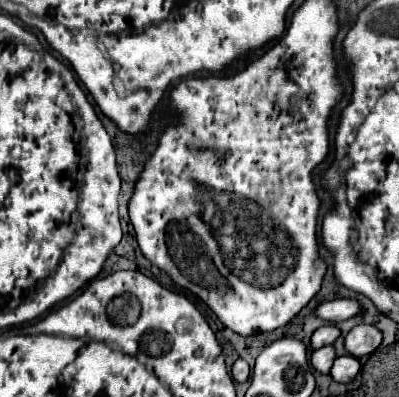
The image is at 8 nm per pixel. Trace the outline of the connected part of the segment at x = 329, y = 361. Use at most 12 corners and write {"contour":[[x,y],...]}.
{"contour":[[332,344],[314,350],[310,362],[318,372],[328,374],[336,350]]}

